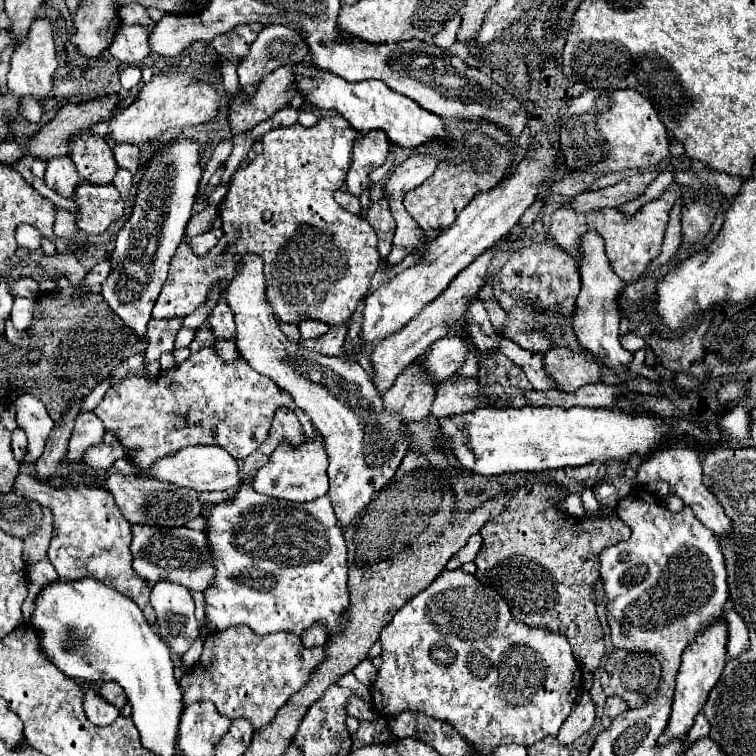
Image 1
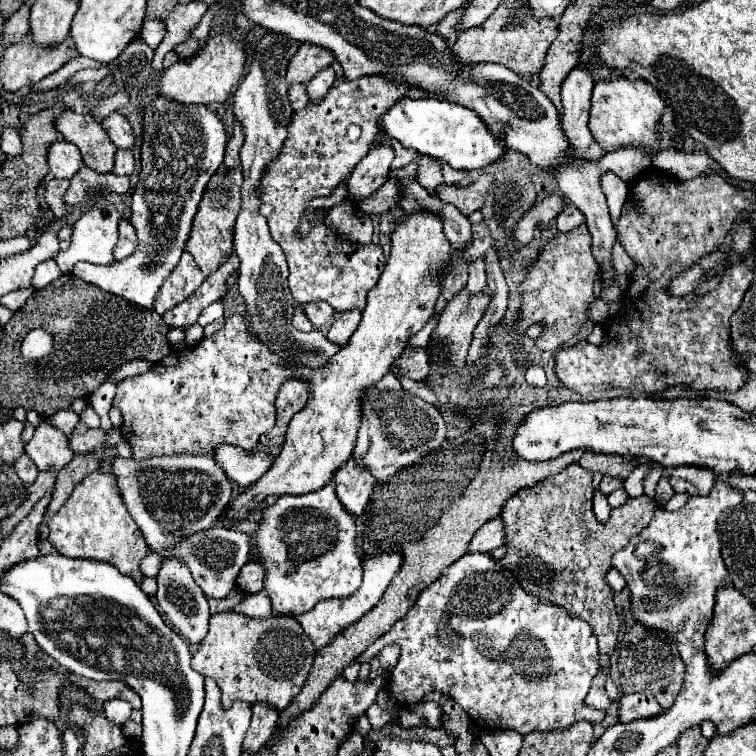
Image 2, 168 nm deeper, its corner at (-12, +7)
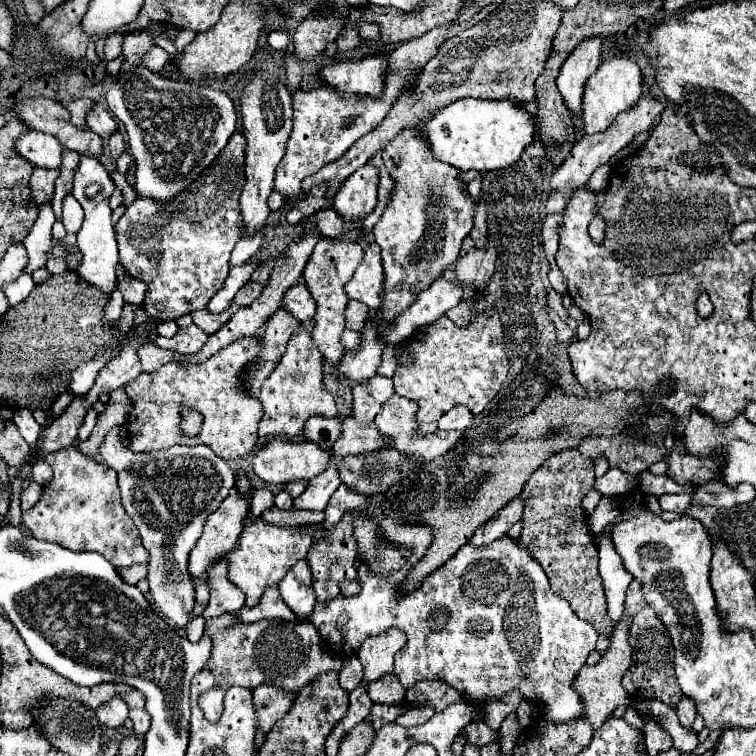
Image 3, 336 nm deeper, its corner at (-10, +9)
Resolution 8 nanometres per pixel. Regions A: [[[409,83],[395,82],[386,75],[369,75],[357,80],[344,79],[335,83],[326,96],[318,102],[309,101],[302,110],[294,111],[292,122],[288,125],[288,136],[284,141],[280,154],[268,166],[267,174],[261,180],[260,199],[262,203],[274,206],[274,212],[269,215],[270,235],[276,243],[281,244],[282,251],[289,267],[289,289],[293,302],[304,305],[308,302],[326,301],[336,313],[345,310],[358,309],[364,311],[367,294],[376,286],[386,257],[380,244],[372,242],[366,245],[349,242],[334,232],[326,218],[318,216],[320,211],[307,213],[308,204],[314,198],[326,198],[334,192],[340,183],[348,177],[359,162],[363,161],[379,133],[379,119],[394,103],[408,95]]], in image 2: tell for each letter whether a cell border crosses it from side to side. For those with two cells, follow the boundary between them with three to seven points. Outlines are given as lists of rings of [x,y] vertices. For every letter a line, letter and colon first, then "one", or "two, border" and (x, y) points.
A: one

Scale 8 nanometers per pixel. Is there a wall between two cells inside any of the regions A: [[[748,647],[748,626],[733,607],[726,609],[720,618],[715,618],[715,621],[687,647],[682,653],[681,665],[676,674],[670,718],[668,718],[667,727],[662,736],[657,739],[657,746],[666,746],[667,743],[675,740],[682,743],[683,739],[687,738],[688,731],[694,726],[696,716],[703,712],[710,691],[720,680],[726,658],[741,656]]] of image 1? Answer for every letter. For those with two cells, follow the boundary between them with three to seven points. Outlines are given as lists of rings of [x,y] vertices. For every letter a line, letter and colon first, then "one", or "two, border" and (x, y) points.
A: two, border (723, 616), (722, 618), (726, 626), (725, 649), (728, 656)

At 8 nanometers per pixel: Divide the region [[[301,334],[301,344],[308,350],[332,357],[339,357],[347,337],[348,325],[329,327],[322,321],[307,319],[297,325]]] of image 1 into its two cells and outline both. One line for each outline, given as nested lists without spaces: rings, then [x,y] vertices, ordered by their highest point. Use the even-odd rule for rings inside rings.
[[[307,319],[297,325],[300,330],[301,340],[316,339],[328,333],[330,327],[322,321],[315,319]]]
[[[348,325],[330,327],[328,333],[316,339],[301,340],[303,347],[332,357],[339,357],[346,342]]]

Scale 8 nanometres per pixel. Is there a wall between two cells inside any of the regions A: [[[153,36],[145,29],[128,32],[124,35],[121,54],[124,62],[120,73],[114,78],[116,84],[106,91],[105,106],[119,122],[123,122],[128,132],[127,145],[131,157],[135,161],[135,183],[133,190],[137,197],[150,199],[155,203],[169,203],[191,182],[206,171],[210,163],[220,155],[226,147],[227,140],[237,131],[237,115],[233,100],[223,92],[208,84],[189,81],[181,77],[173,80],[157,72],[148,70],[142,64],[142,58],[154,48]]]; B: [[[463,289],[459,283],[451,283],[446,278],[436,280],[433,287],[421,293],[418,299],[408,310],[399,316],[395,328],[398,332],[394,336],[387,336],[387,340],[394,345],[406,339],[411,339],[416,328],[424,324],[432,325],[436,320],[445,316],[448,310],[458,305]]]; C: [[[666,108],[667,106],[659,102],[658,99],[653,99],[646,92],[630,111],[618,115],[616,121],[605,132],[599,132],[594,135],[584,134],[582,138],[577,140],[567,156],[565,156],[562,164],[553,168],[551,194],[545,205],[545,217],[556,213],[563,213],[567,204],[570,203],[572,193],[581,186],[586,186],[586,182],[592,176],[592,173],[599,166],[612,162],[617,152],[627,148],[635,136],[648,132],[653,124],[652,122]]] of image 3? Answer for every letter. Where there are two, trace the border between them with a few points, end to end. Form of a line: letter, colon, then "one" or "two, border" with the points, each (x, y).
A: one
B: one
C: one

